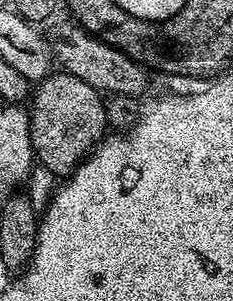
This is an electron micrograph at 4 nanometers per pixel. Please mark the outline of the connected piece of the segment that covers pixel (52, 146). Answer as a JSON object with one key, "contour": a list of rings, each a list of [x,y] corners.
{"contour":[[[64,70],[54,71],[36,85],[31,96],[29,133],[40,167],[51,170],[54,177],[64,178],[101,143],[107,132],[105,100],[96,88],[87,86]]]}

